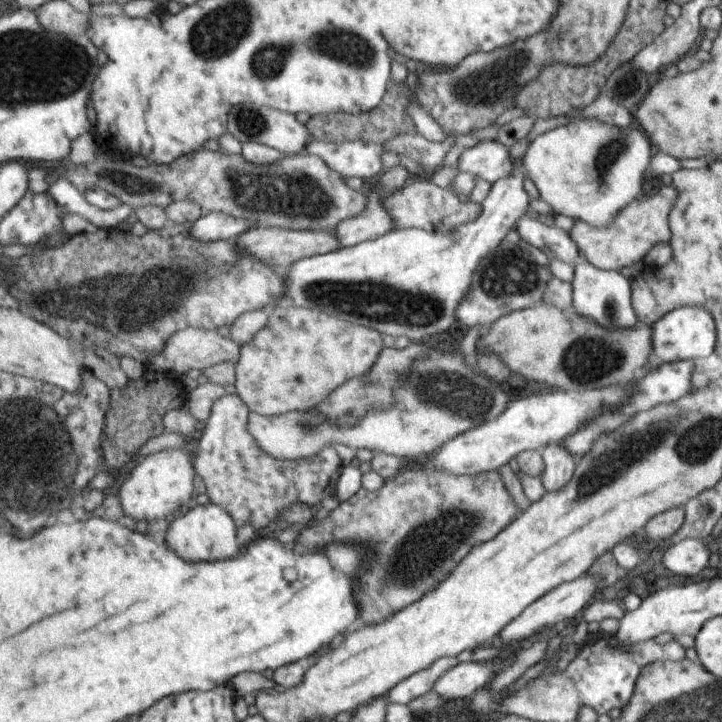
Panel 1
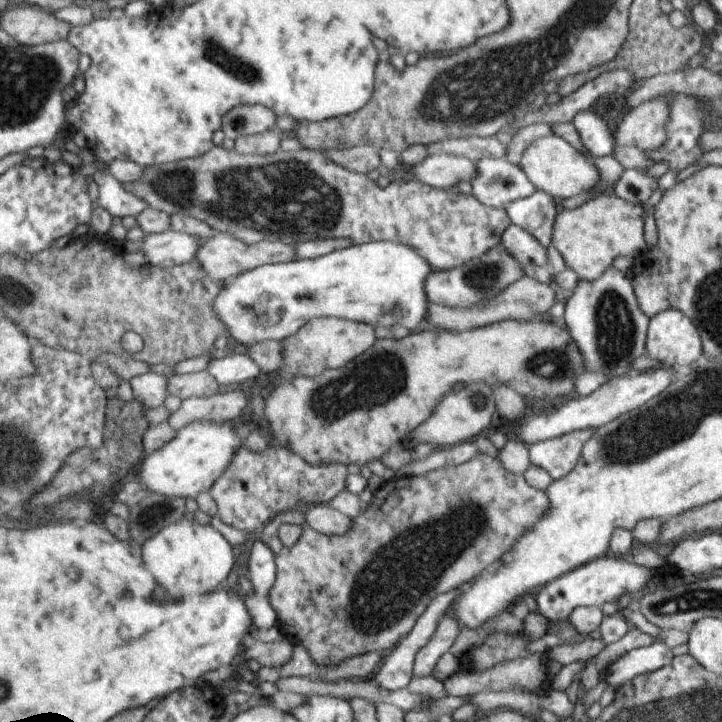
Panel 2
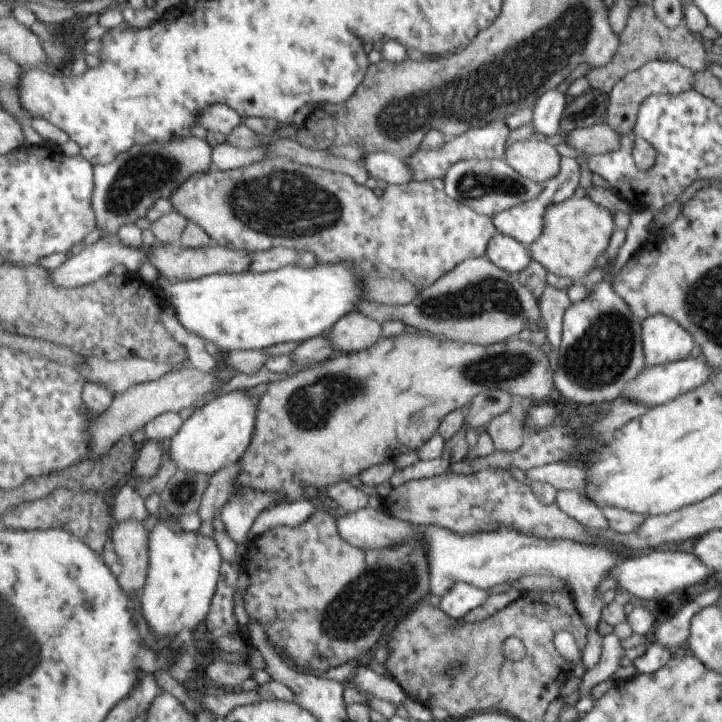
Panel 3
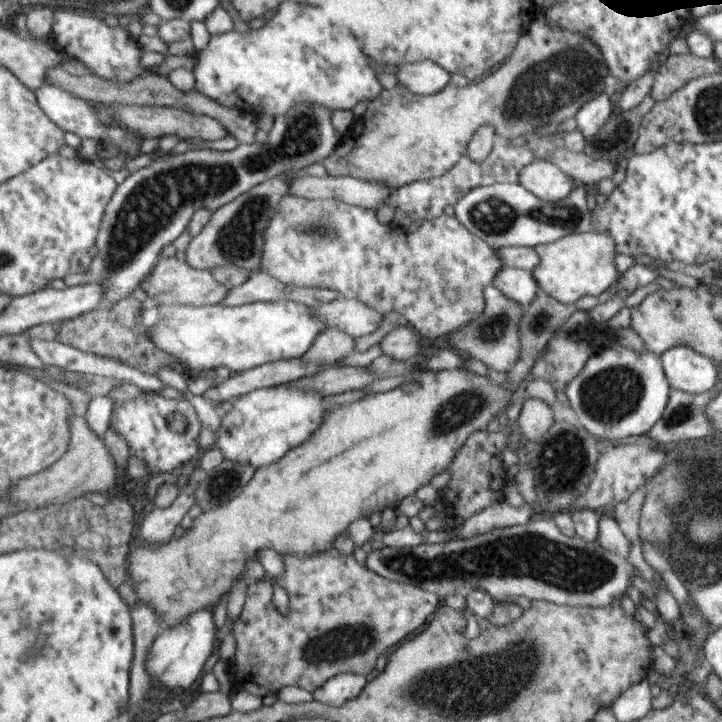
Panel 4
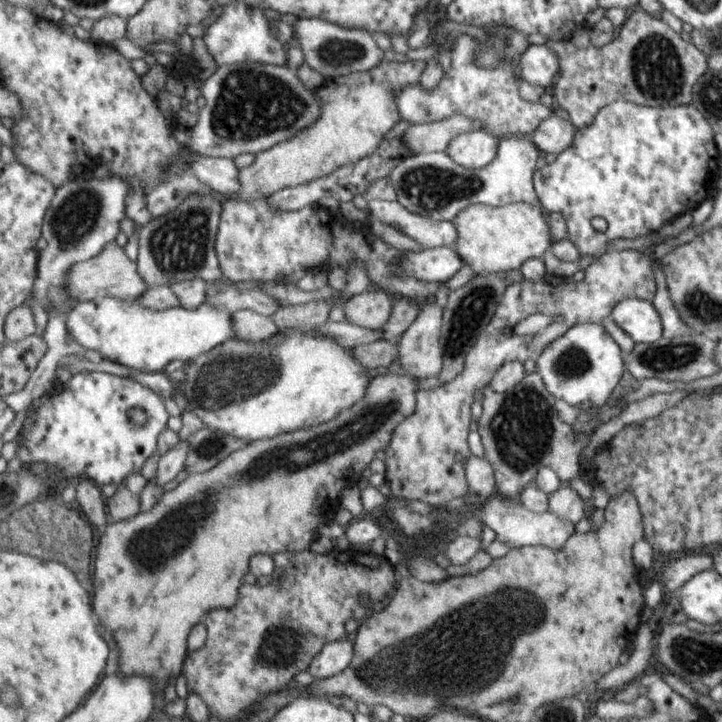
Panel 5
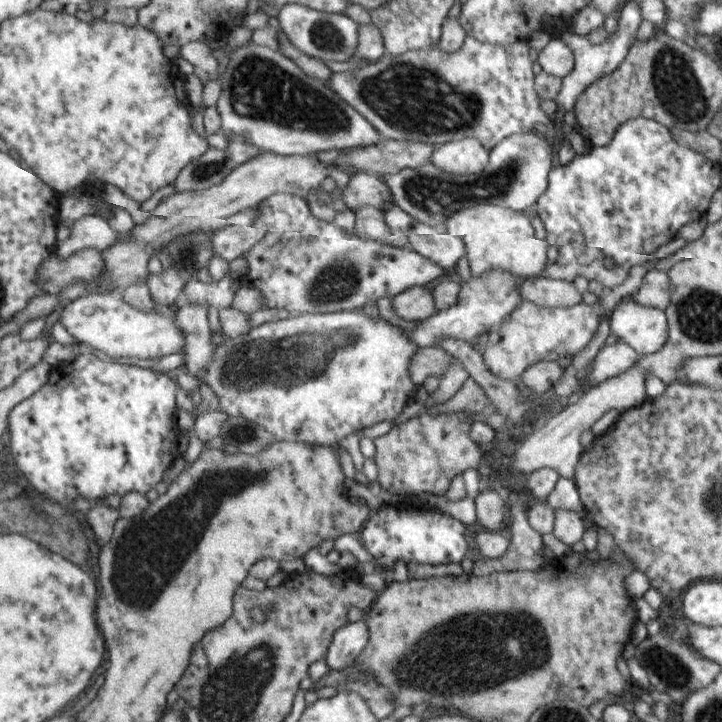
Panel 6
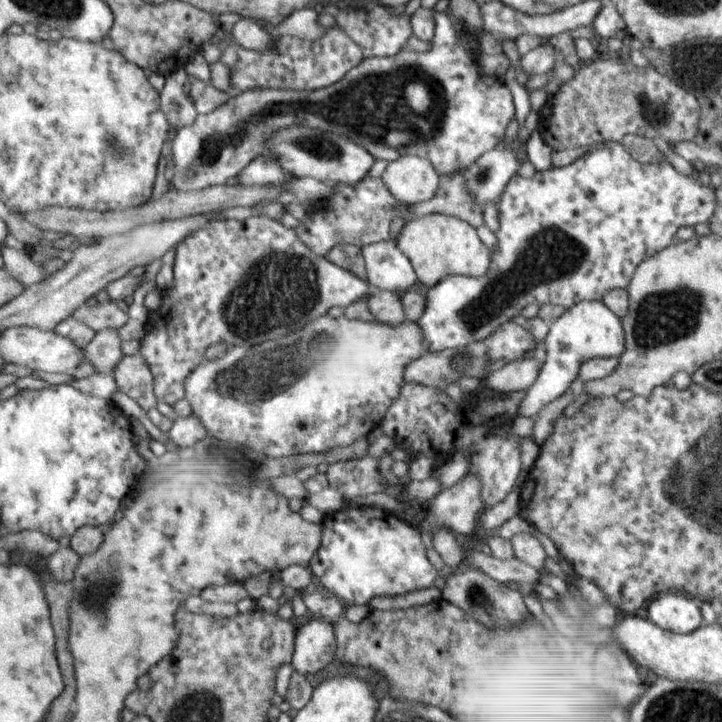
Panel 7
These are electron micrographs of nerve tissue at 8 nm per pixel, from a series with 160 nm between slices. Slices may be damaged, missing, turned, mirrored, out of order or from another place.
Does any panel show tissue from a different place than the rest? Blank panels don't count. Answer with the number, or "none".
none

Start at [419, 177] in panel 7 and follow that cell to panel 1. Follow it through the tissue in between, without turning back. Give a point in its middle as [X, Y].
[588, 171]

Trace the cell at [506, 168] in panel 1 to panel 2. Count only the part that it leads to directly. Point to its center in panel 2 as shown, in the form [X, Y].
[443, 171]

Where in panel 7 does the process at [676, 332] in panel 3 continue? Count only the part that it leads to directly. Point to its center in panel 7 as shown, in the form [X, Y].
[590, 331]

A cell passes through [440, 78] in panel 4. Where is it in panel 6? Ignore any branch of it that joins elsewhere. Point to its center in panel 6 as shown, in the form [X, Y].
[329, 38]

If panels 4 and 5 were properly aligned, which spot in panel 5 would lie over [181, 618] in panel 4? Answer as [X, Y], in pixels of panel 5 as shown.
[160, 610]

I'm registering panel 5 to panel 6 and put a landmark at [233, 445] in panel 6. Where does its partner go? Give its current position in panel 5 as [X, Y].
[219, 449]

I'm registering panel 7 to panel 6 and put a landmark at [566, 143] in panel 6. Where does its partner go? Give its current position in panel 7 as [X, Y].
[535, 157]

